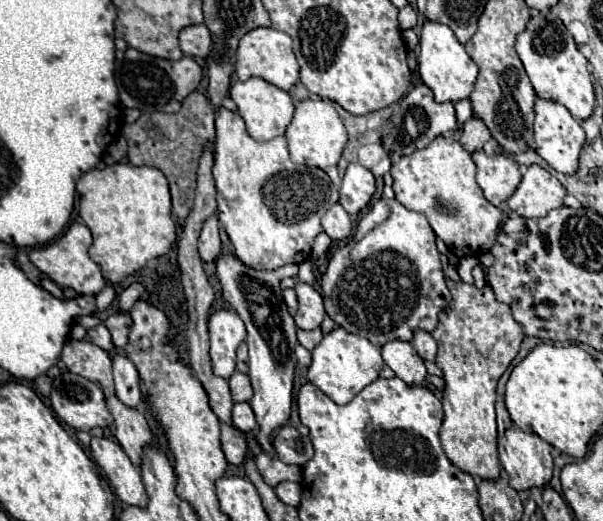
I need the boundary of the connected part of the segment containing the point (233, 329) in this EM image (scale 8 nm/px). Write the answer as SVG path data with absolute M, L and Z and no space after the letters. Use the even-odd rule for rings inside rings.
M220 309L208 319L210 359L214 375L230 379L236 369L236 349L246 339L246 327L236 311Z

